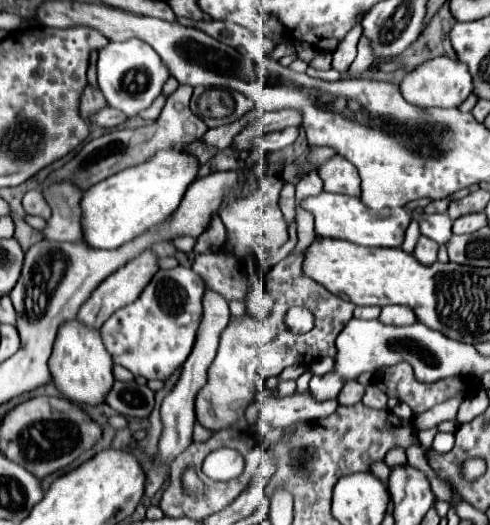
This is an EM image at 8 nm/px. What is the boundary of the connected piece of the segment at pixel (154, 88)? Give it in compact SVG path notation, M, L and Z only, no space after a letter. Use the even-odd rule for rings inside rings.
M142 39L110 41L98 51L98 87L108 107L122 111L126 117L136 117L142 109L150 107L152 101L162 93L162 85L168 77L170 73L160 61L158 53Z

